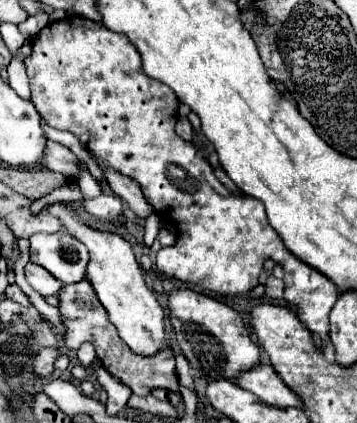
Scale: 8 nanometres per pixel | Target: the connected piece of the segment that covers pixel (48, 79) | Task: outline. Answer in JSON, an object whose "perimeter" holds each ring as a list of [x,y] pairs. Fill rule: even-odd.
{"perimeter":[[[65,17],[61,21],[49,23],[31,39],[31,55],[25,59],[25,65],[31,85],[31,101],[35,103],[47,125],[73,133],[87,149],[87,153],[97,161],[99,169],[109,167],[135,179],[141,185],[141,191],[149,205],[161,217],[171,217],[173,225],[177,227],[177,243],[173,247],[161,249],[155,257],[157,269],[163,275],[177,279],[179,283],[197,285],[219,295],[239,295],[257,287],[263,263],[267,257],[271,257],[285,269],[287,303],[297,307],[297,315],[301,317],[301,321],[321,337],[323,345],[327,345],[329,311],[339,297],[337,285],[311,265],[297,259],[283,245],[281,237],[269,225],[261,201],[249,195],[231,195],[225,185],[215,177],[209,161],[201,155],[201,151],[191,143],[185,143],[175,133],[179,107],[177,95],[167,85],[143,73],[141,57],[125,35],[113,33],[105,25],[85,17]]]}

